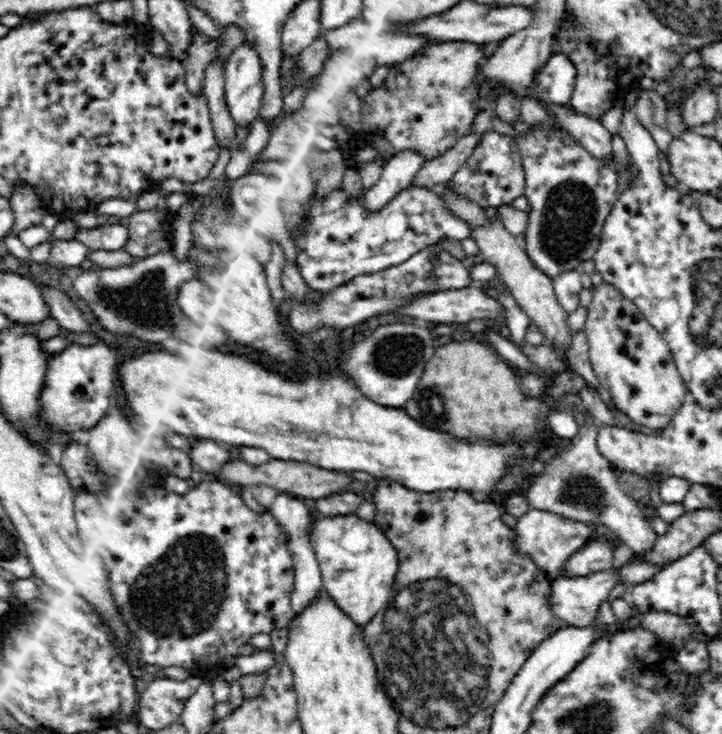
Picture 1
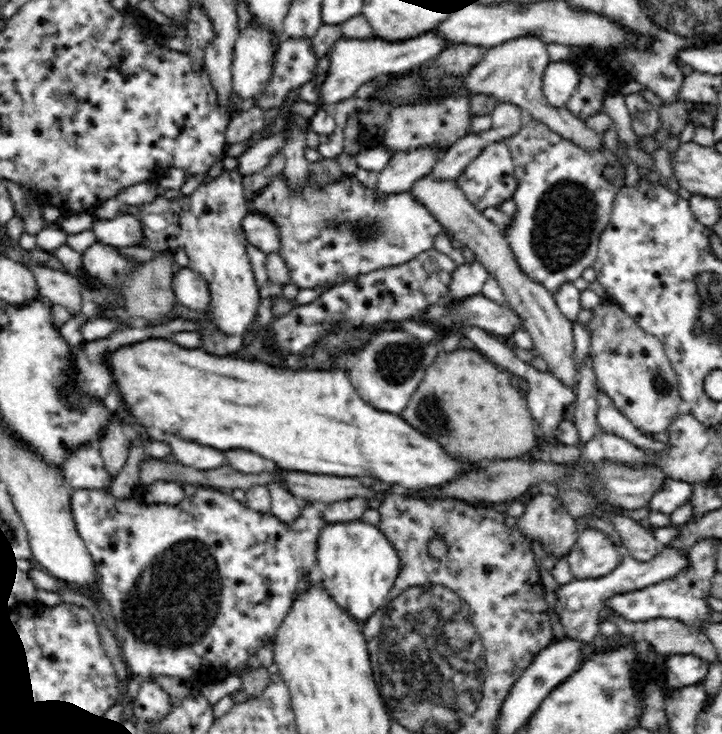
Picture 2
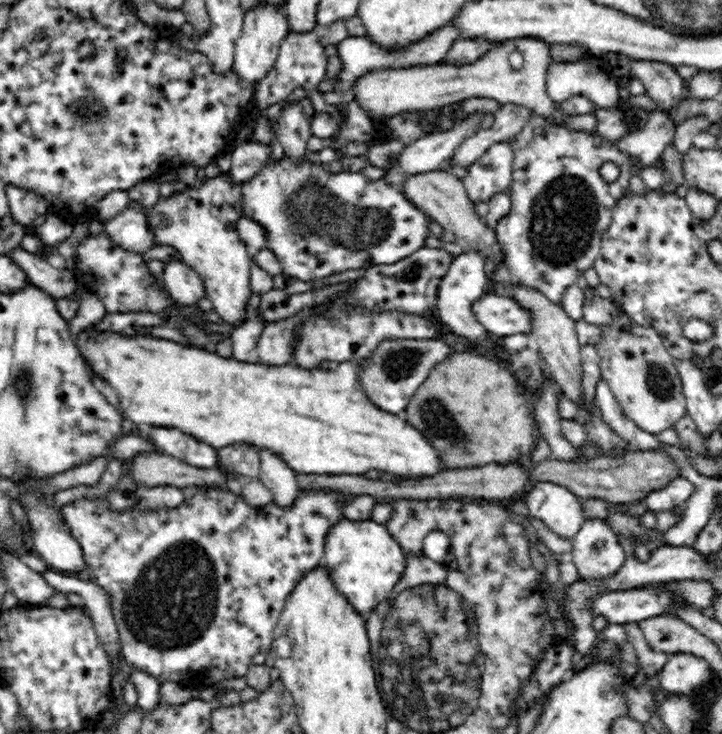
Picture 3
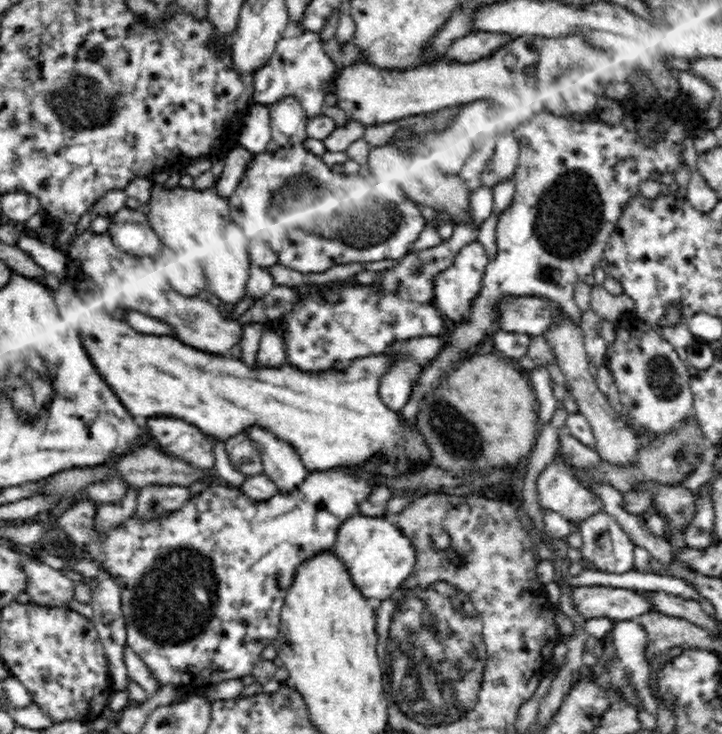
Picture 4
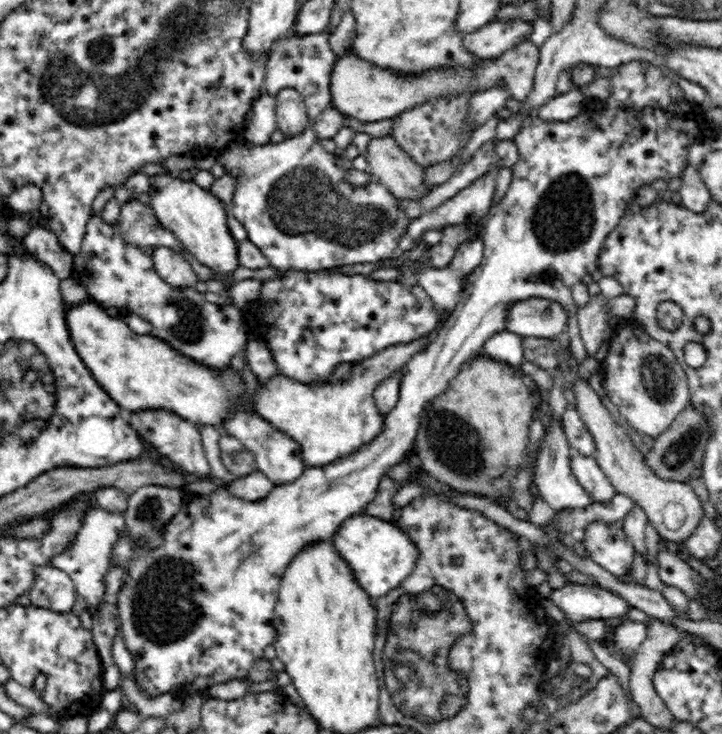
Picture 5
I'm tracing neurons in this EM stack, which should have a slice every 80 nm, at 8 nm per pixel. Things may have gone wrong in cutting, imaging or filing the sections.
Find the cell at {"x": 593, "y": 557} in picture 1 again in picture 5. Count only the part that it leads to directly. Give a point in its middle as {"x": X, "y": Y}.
{"x": 605, "y": 543}

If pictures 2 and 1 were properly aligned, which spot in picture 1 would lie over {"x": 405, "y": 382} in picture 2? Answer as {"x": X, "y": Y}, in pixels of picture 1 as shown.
{"x": 409, "y": 375}

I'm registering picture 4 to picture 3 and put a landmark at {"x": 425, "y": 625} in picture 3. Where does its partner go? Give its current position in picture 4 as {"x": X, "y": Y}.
{"x": 430, "y": 623}

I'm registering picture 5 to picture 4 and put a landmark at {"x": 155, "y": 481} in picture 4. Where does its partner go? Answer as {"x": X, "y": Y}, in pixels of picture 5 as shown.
{"x": 150, "y": 483}

